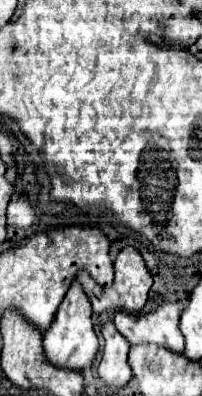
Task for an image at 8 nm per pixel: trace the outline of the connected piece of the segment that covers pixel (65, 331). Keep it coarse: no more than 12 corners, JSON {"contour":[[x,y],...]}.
{"contour":[[77,282],[43,334],[47,362],[81,372],[99,346]]}

